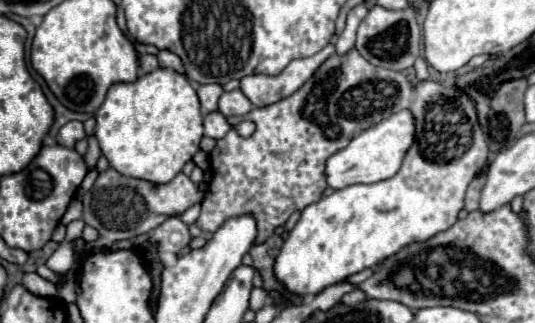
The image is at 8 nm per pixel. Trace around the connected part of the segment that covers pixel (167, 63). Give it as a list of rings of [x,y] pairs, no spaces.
[[[160,50],[160,54],[158,54],[158,62],[160,62],[162,68],[172,68],[172,70],[176,70],[178,74],[184,74],[184,66],[182,66],[180,58],[178,58],[174,52]]]

